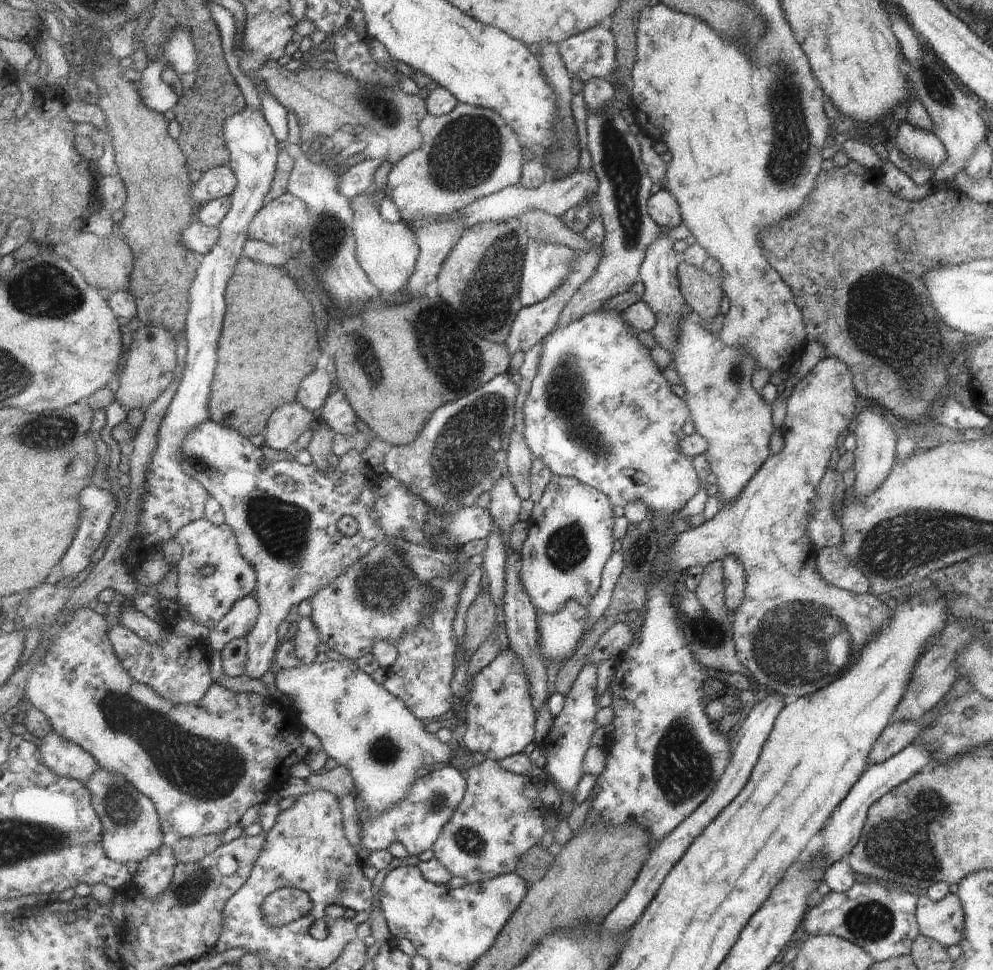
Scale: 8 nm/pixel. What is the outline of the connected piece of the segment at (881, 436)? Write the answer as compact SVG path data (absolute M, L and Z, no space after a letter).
M869 407L861 408L863 412L855 419L857 427L855 428L855 448L852 450L854 456L853 474L853 493L855 497L866 497L868 494L878 490L879 485L887 478L889 471L894 463L895 439L896 434L889 427L889 424L883 420L881 414L869 410Z

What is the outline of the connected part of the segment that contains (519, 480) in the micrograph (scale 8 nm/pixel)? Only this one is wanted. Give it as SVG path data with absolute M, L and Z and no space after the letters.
M522 406L516 409L516 425L511 435L510 452L508 454L508 467L511 482L523 500L529 500L532 495L530 476L532 475L531 452L525 436L525 415L521 412Z

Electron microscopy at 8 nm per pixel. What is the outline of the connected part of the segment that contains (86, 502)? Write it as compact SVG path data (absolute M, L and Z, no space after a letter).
M95 483L82 490L80 494L82 521L78 533L75 535L74 544L70 546L69 550L66 550L66 556L62 558L62 561L55 568L53 580L79 577L83 570L89 568L93 554L101 548L103 538L107 536L109 522L111 522L111 518L115 514L115 508L117 508L116 498L113 496L114 494L111 494L107 489L102 489Z

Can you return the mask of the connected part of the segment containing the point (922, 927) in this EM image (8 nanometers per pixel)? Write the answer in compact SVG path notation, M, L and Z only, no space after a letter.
M948 893L939 901L931 901L924 895L916 898L914 911L918 933L939 942L943 947L957 945L963 935L964 919L963 912L955 894Z

